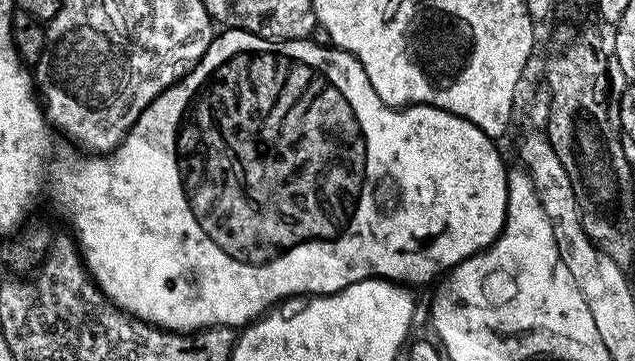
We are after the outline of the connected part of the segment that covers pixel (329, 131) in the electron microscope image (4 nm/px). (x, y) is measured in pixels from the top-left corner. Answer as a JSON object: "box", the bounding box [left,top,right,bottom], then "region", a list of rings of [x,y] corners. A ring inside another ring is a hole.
{"box":[53,29,509,332],"region":[[[222,29],[214,37],[213,42],[203,52],[203,56],[193,65],[188,74],[184,74],[181,80],[173,86],[168,86],[164,92],[156,98],[149,107],[139,116],[128,136],[122,140],[115,149],[104,156],[86,157],[86,162],[73,162],[69,166],[69,182],[61,186],[53,194],[57,206],[61,209],[63,217],[69,221],[72,237],[75,239],[77,249],[81,252],[81,261],[89,269],[89,275],[101,291],[114,302],[120,310],[126,310],[135,318],[142,318],[152,326],[160,326],[163,330],[176,330],[178,332],[192,332],[206,330],[209,326],[232,326],[244,328],[250,322],[257,321],[262,314],[274,309],[282,300],[293,300],[298,296],[316,296],[319,294],[334,294],[351,284],[361,282],[365,278],[384,278],[390,282],[404,284],[410,288],[421,286],[429,282],[433,277],[444,275],[446,272],[458,266],[463,260],[467,260],[473,254],[481,250],[487,250],[489,245],[503,232],[503,224],[507,216],[507,188],[509,187],[509,170],[497,151],[498,143],[487,137],[471,120],[463,120],[446,110],[440,110],[434,106],[406,106],[398,108],[389,106],[383,100],[379,100],[379,92],[371,88],[371,80],[367,80],[367,72],[363,72],[363,64],[355,56],[351,56],[345,50],[338,50],[327,46],[315,44],[312,40],[296,38],[294,42],[282,42],[272,38],[260,38],[246,30]]]}

